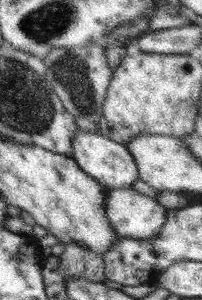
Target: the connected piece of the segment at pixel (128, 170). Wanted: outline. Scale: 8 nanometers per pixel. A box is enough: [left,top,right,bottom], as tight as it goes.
[71,130,138,189]

